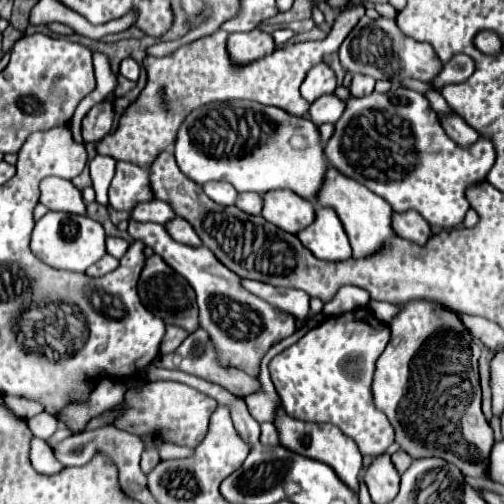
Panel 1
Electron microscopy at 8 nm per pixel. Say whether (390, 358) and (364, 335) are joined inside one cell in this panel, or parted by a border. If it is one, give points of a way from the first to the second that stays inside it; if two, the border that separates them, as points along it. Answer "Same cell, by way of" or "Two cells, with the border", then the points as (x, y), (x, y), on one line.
Two cells, with the border (388, 324), (390, 341), (376, 362), (372, 382), (372, 396), (375, 407), (382, 411), (387, 416), (389, 423), (393, 425), (395, 438)

